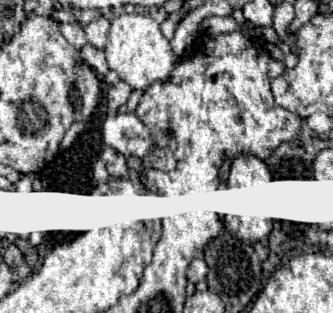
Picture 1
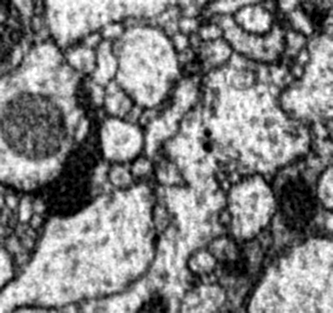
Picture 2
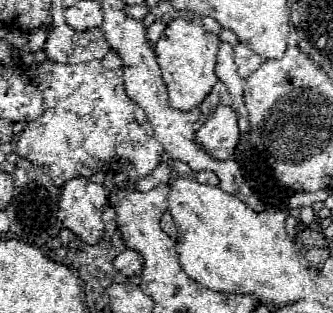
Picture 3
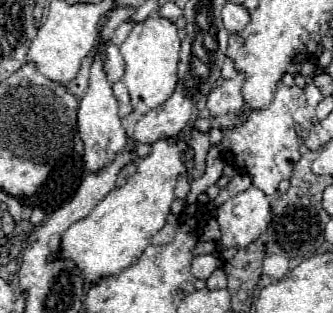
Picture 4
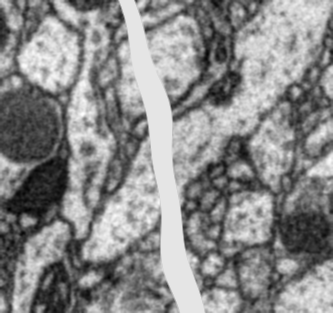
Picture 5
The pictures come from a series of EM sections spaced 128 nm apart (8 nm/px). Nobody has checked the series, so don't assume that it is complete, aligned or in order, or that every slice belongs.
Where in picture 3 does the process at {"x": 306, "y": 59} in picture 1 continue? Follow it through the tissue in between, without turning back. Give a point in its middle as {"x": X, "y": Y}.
{"x": 2, "y": 92}

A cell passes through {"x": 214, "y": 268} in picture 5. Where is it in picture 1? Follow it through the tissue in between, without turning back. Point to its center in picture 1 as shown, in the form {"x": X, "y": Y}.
{"x": 198, "y": 269}

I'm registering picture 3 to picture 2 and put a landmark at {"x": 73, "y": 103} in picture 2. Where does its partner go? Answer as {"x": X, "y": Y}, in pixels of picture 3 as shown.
{"x": 259, "y": 103}

